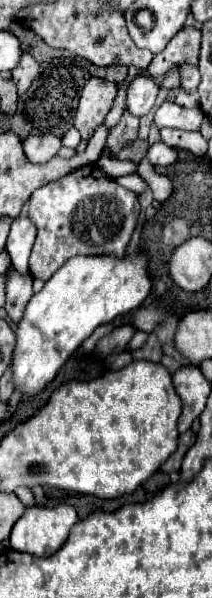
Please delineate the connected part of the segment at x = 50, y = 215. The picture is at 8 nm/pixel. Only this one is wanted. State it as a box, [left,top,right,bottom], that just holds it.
[29,164,137,280]

